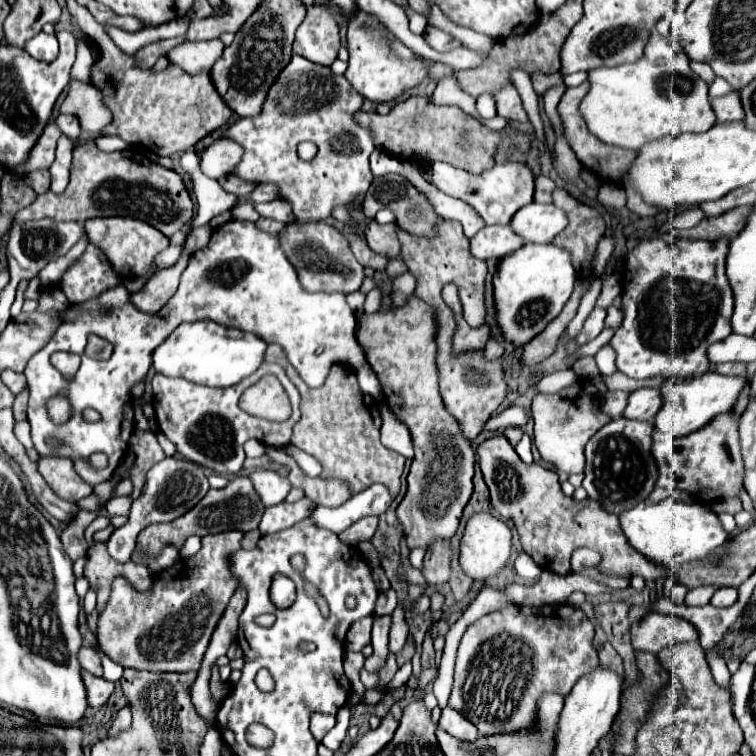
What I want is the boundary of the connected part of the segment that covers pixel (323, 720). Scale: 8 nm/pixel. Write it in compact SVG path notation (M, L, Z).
M314 714L314 718L310 720L310 732L314 734L314 738L320 742L336 724L334 716L324 716L324 714Z

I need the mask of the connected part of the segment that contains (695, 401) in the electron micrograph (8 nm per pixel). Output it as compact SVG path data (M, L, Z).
M706 372L698 378L692 378L688 382L678 382L678 384L668 380L662 386L664 406L658 412L658 416L654 418L656 430L666 432L674 438L680 438L680 436L688 436L696 430L708 426L718 414L726 414L736 406L740 394L744 392L746 382L748 380L742 376L722 376L716 372Z

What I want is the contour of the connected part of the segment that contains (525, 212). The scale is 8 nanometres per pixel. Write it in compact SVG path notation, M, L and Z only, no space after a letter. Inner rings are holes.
M530 202L514 214L510 224L526 242L548 244L568 226L568 216L554 204Z

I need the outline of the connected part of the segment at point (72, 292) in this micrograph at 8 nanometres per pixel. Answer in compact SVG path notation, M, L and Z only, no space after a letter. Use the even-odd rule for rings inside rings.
M230 220L218 226L208 246L190 256L188 268L182 272L176 294L156 316L142 314L134 304L130 304L129 291L122 284L105 291L93 301L80 304L78 294L86 294L84 282L92 278L98 278L100 282L120 280L114 270L110 270L106 258L102 258L102 252L88 244L86 252L82 254L82 266L74 266L74 270L66 274L66 282L62 286L68 302L78 304L79 313L68 312L66 320L59 325L50 342L30 358L24 370L30 388L28 422L32 428L34 448L42 456L60 454L72 458L74 470L90 486L110 480L114 470L120 466L120 458L124 456L128 438L134 430L132 404L128 404L130 388L146 376L148 368L152 366L150 356L154 348L162 344L162 340L182 322L210 318L222 326L254 332L268 344L282 346L288 362L298 370L300 378L308 386L322 386L332 364L350 366L350 370L356 372L360 390L376 400L384 400L380 380L362 358L360 344L356 340L356 318L346 302L346 296L342 292L306 292L294 266L290 266L290 260L282 252L278 234L262 232L254 222ZM88 334L98 334L112 342L114 352L110 360L100 362L84 354ZM56 350L76 352L82 356L80 370L76 372L70 386L62 380L62 374L50 366L50 354ZM62 390L66 390L74 412L66 424L54 426L46 414L46 400ZM84 408L96 408L102 414L102 420L86 422L82 418ZM50 438L56 438L60 446L50 446ZM92 452L104 452L110 460L108 468L100 472L92 470L86 464L86 458Z

